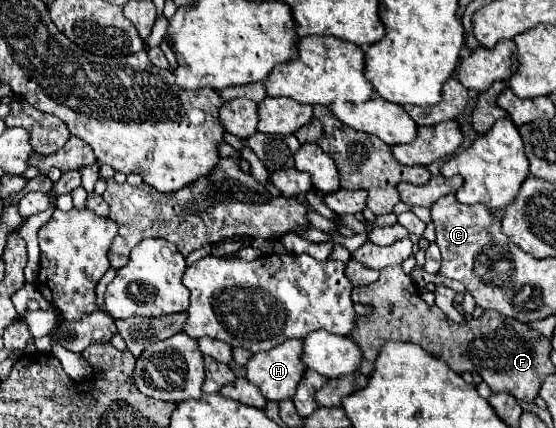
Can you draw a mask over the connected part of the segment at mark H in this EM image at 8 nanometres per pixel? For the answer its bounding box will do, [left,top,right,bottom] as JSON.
[246,340,306,402]

